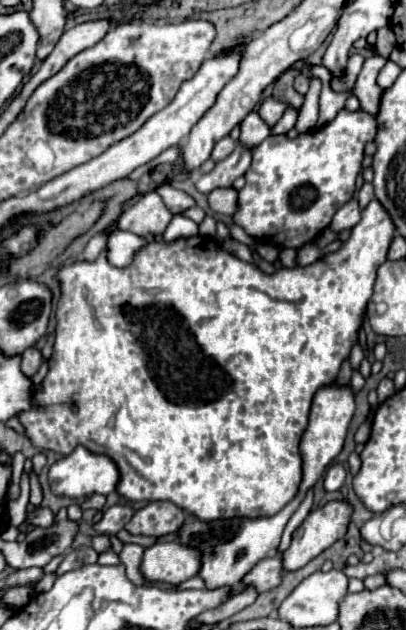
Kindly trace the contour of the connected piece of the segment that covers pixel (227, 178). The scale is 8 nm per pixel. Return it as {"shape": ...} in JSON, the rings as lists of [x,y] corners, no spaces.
{"shape":[[[238,141],[236,149],[224,161],[218,161],[210,173],[196,179],[196,187],[202,193],[210,193],[216,187],[232,187],[234,179],[244,175],[252,161],[252,149]]]}

